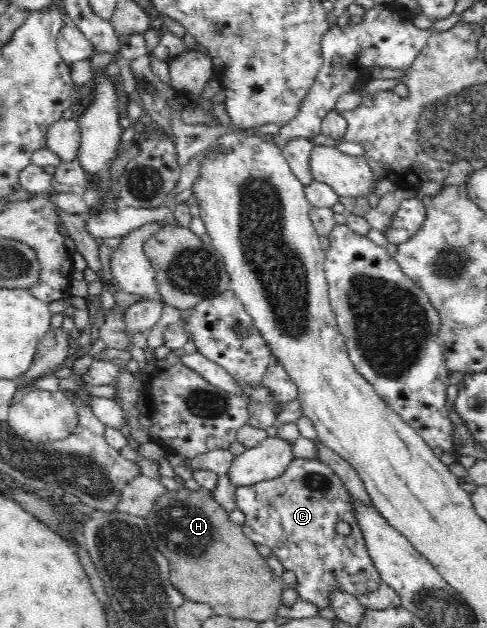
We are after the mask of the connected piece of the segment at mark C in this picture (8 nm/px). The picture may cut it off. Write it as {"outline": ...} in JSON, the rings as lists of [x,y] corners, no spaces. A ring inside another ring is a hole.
{"outline":[[[295,458],[288,465],[284,474],[281,474],[278,478],[262,481],[258,484],[250,484],[250,486],[238,486],[235,490],[235,499],[238,510],[241,510],[244,513],[244,517],[246,517],[244,524],[242,524],[245,535],[250,540],[254,541],[256,545],[264,544],[264,546],[271,548],[272,553],[280,559],[284,569],[294,572],[297,579],[298,593],[300,593],[300,597],[304,598],[304,600],[314,603],[314,605],[321,610],[328,606],[332,606],[332,596],[334,596],[336,592],[344,592],[356,598],[368,610],[382,611],[386,608],[398,608],[398,606],[401,606],[400,596],[392,587],[388,587],[388,584],[382,581],[378,570],[374,567],[367,549],[367,544],[365,543],[364,535],[356,520],[356,503],[354,503],[349,490],[346,488],[345,482],[333,471],[332,467],[322,462],[319,458]],[[340,520],[346,520],[346,522],[352,525],[352,533],[349,536],[340,536],[340,534],[336,533],[334,526],[336,526]]]}

